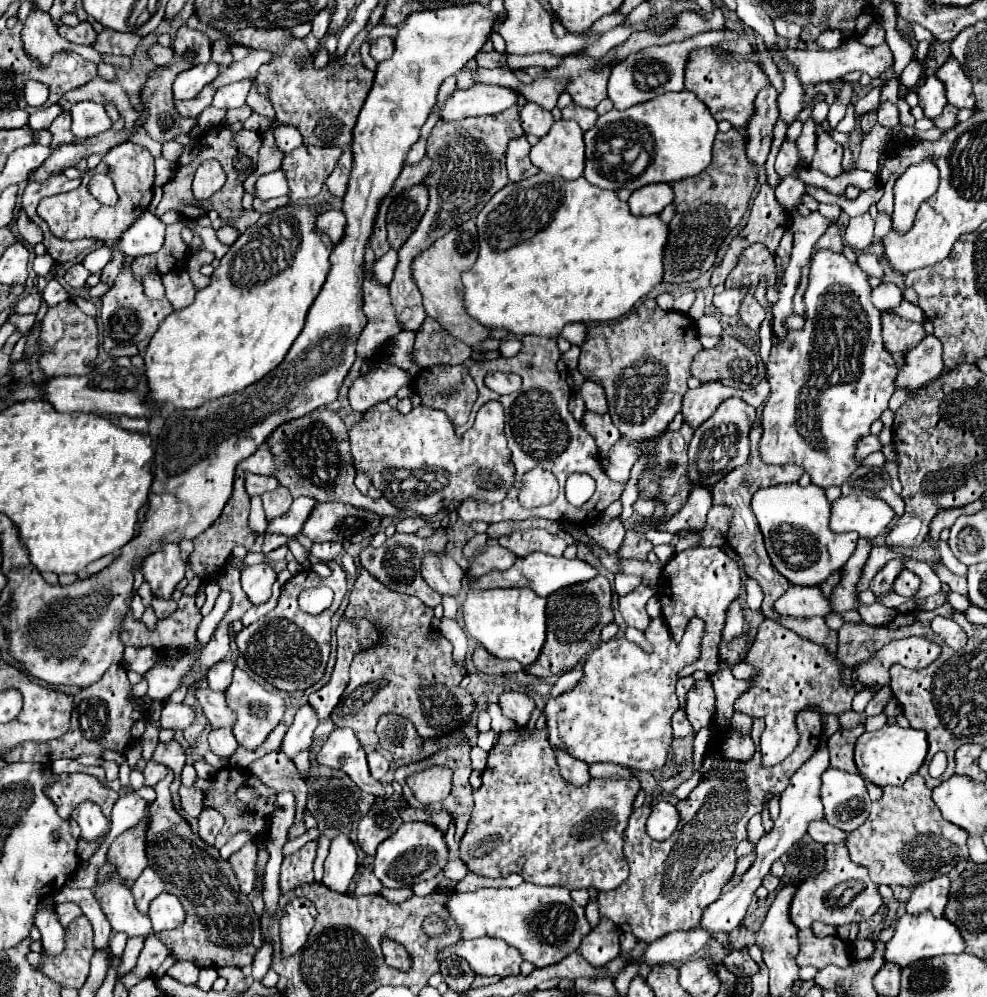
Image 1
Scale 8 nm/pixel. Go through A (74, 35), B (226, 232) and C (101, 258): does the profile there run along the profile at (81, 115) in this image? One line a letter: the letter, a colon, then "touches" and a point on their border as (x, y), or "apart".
A: apart
B: apart
C: apart

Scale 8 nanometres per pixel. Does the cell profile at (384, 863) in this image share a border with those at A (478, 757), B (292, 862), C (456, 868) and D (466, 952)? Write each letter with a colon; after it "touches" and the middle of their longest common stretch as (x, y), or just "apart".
A: apart
B: apart
C: touches (443, 867)
D: apart

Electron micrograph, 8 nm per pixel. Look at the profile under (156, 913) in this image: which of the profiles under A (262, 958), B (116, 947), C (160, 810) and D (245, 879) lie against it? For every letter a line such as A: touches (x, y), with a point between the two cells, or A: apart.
A: apart
B: apart
C: touches (183, 908)
D: apart

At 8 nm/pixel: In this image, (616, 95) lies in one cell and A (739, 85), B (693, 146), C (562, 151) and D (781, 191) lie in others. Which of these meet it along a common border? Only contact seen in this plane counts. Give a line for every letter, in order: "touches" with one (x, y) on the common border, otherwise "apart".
A: touches (685, 67)
B: touches (649, 100)
C: apart
D: apart

